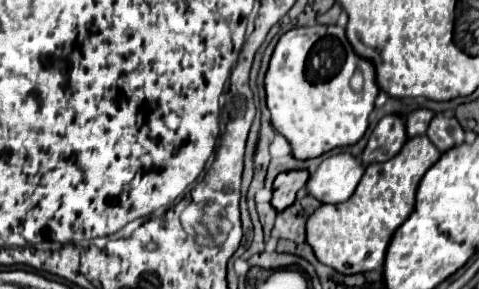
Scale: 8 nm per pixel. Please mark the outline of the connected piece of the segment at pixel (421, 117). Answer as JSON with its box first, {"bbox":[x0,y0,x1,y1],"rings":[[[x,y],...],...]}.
{"bbox":[406,108,434,138],"rings":[[[424,108],[412,110],[412,112],[406,116],[406,134],[408,134],[408,138],[426,134],[426,128],[428,128],[432,116],[434,116],[434,112],[424,110]]]}

